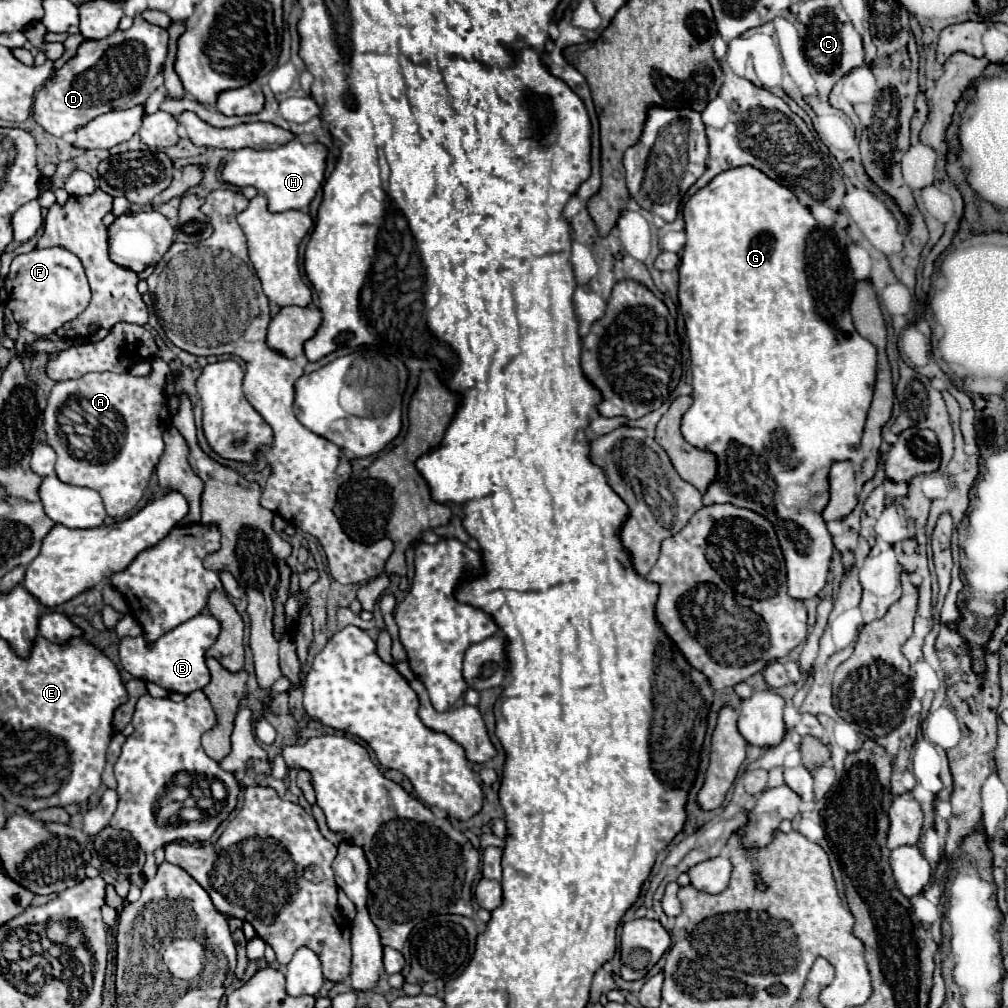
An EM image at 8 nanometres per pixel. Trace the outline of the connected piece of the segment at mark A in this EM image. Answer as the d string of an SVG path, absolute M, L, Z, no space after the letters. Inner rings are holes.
M157 357L153 359L153 373L147 377L113 375L109 371L87 373L81 379L73 379L69 383L55 383L49 395L49 403L45 409L45 431L47 431L47 443L51 443L53 449L57 451L57 463L55 463L57 477L65 483L95 489L105 503L107 515L111 517L121 517L139 503L149 483L149 477L161 453L164 452L163 417L169 417L167 395L163 391L167 373L169 373L167 363L161 357ZM65 425L73 427L75 441L81 441L81 445L69 443L67 433L61 433L61 427ZM73 453L85 453L85 457L79 459Z

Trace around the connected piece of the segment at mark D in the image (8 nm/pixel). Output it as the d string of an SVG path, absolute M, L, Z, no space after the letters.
M135 19L135 23L133 23L127 31L117 29L113 35L109 35L109 37L105 37L105 39L83 41L83 43L79 45L79 49L77 49L77 55L71 57L61 69L57 69L57 71L45 81L43 89L35 95L35 105L33 105L33 117L35 117L35 121L37 121L47 133L59 137L59 135L63 135L63 133L77 131L79 127L85 127L89 121L93 121L95 117L99 117L99 115L103 115L103 113L107 113L107 111L113 111L113 109L129 109L129 107L133 107L133 105L137 105L137 103L145 103L147 97L157 89L157 85L159 85L159 81L161 81L161 69L163 69L163 61L165 61L165 55L167 55L167 39L169 39L167 29L157 27L157 25L151 25L151 23L147 23L145 19Z

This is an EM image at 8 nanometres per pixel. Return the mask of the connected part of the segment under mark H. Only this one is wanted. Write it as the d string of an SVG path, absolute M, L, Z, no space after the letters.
M297 139L289 141L271 151L255 151L255 149L239 149L233 159L223 169L223 181L247 187L253 185L257 191L265 193L269 199L271 213L283 213L289 209L307 209L315 199L317 191L323 185L327 169L327 147L321 143L303 145Z

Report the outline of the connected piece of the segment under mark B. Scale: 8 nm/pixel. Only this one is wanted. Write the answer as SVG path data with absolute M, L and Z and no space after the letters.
M197 615L165 633L151 649L145 645L143 637L125 637L119 645L121 663L137 679L147 679L167 691L187 695L189 691L203 689L211 681L211 673L205 665L205 653L217 641L219 633L221 623L213 615Z

